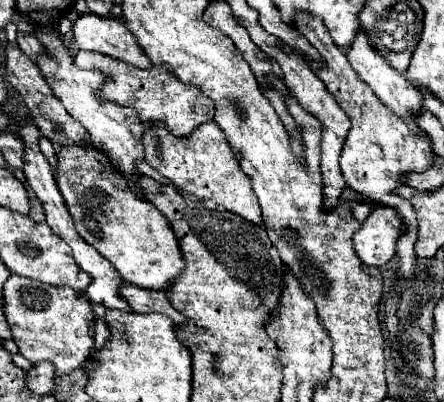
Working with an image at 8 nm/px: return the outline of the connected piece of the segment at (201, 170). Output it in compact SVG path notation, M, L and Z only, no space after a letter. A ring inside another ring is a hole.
M214 121L202 123L192 135L176 137L168 131L164 123L154 123L154 127L144 133L146 161L160 171L176 189L188 191L198 199L212 199L216 205L240 215L250 223L262 223L260 205L256 193L252 191L252 181L240 171L232 147L224 139L220 127ZM160 143L160 153L154 151L154 145Z

